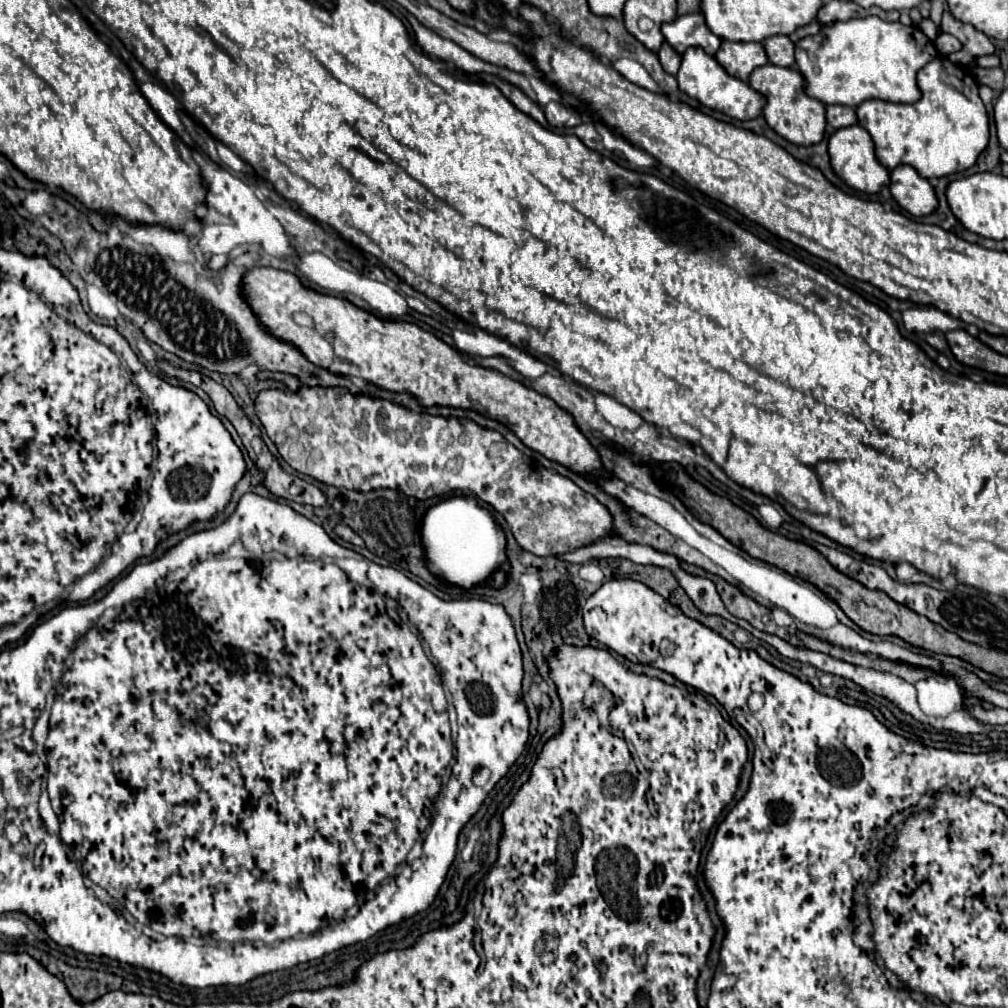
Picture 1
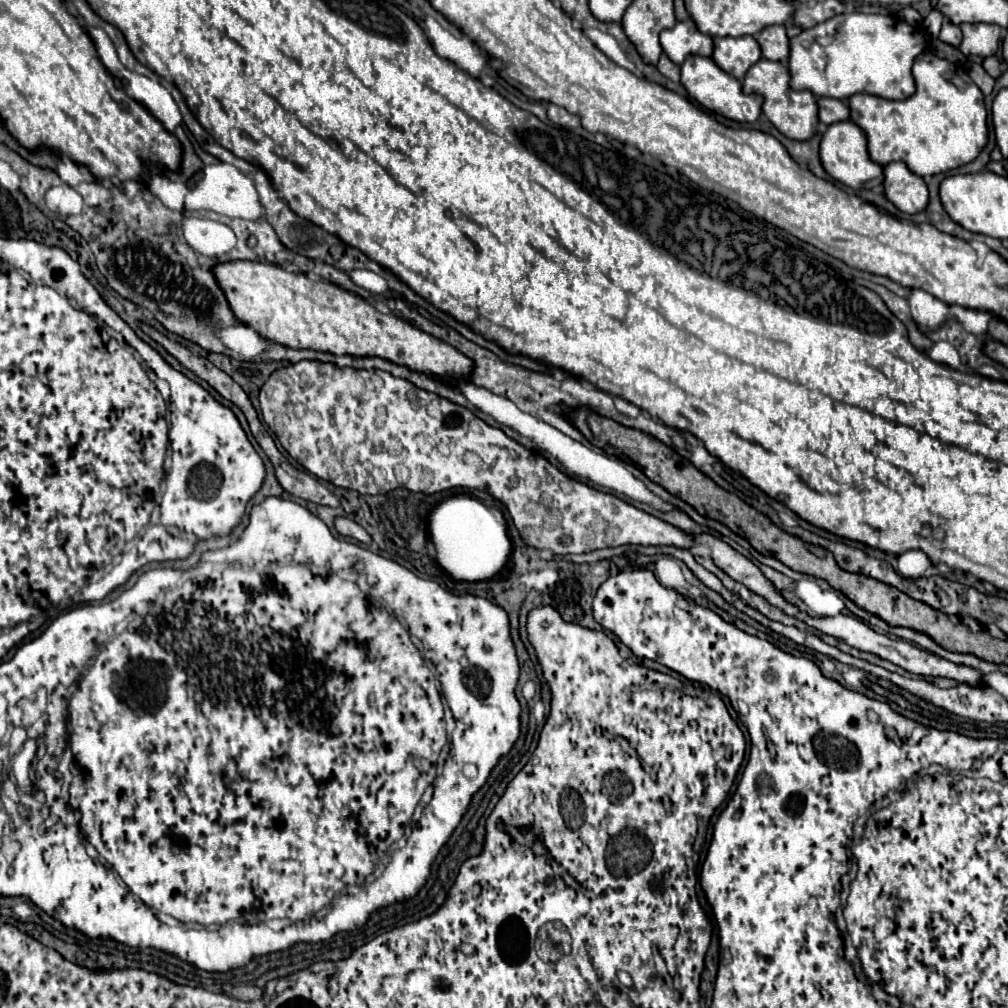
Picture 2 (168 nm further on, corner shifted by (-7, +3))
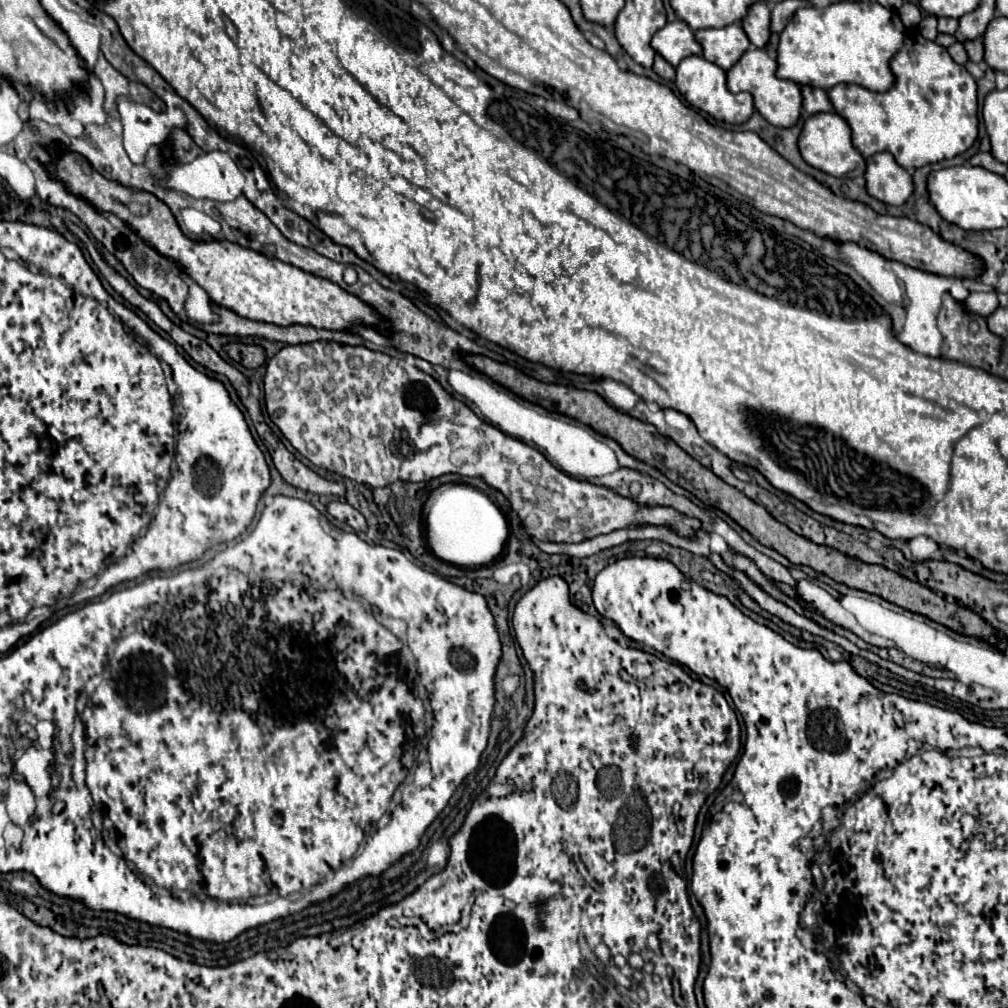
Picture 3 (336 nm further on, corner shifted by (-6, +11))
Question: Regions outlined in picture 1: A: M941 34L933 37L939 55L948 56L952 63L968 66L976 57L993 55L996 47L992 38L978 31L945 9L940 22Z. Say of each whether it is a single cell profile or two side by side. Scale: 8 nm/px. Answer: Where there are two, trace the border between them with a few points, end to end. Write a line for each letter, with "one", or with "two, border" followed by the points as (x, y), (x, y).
A: two, border (941, 32), (951, 34), (961, 44), (958, 50), (947, 55)

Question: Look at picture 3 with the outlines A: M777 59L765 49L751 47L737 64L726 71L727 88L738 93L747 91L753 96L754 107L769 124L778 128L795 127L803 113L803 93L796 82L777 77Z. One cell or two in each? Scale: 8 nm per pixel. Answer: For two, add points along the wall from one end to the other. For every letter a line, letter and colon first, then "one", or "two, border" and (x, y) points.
A: one

